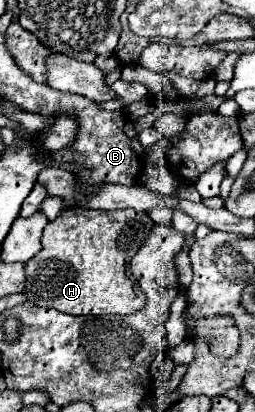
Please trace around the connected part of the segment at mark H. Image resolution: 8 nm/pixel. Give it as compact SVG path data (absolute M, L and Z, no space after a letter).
M68 208L56 220L48 222L42 234L42 250L30 258L26 268L26 286L24 296L28 302L44 308L56 308L64 314L132 314L144 306L144 292L136 284L134 276L128 272L128 264L132 256L140 250L154 228L150 214L128 210L84 210L84 208Z

